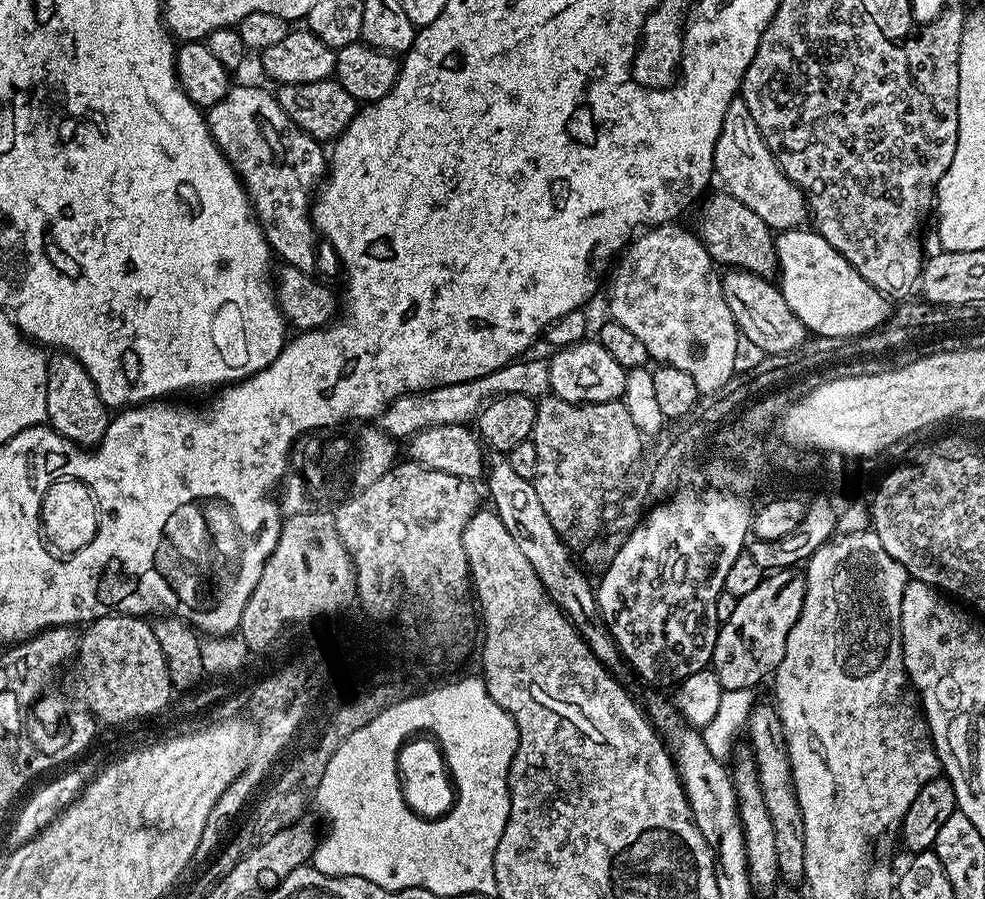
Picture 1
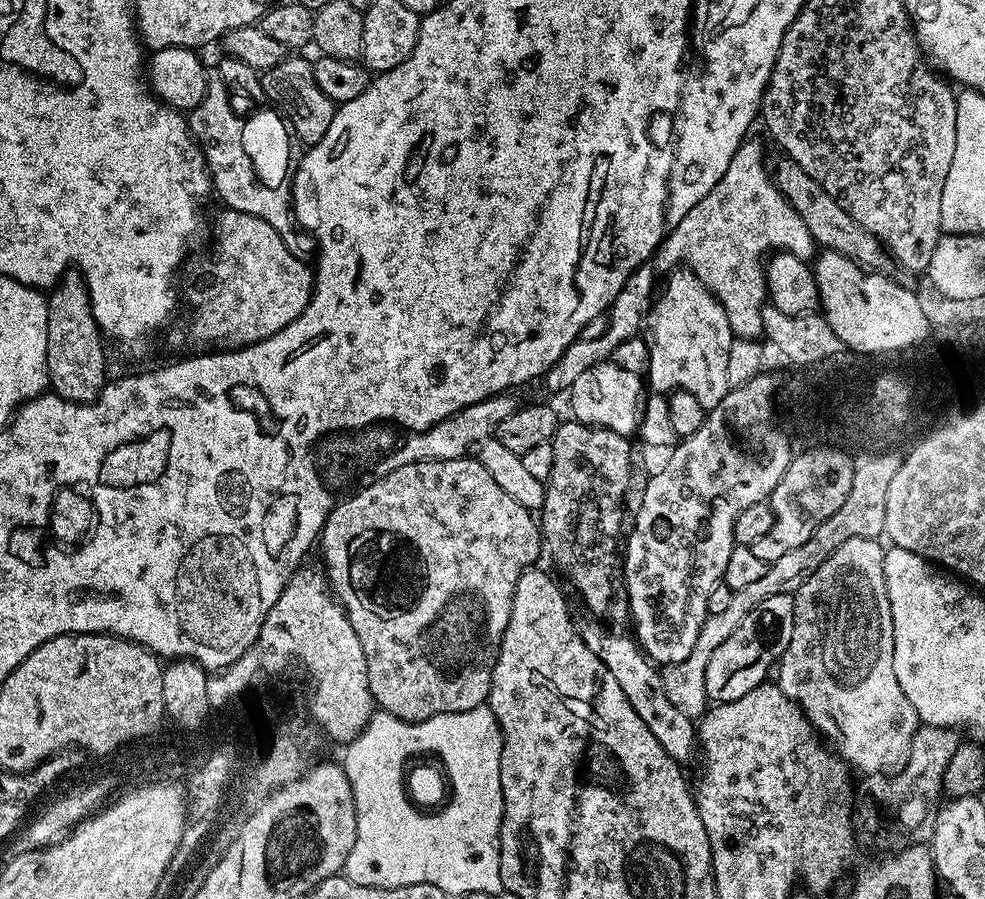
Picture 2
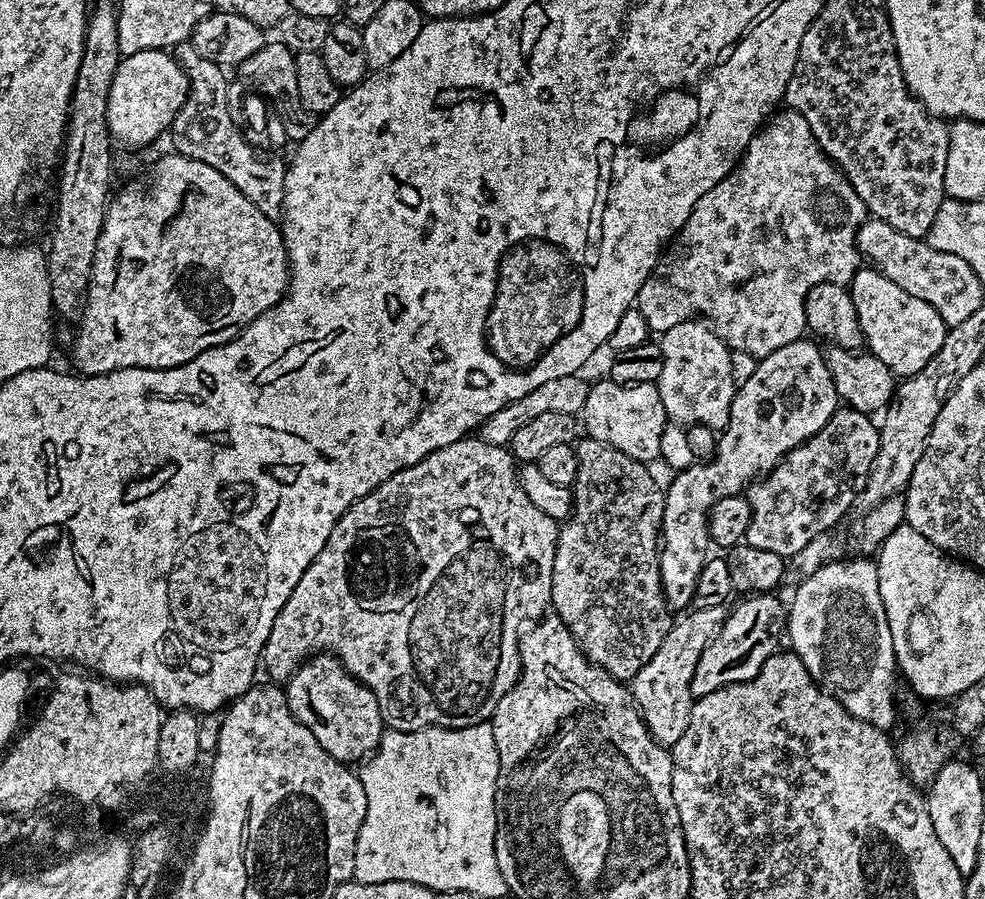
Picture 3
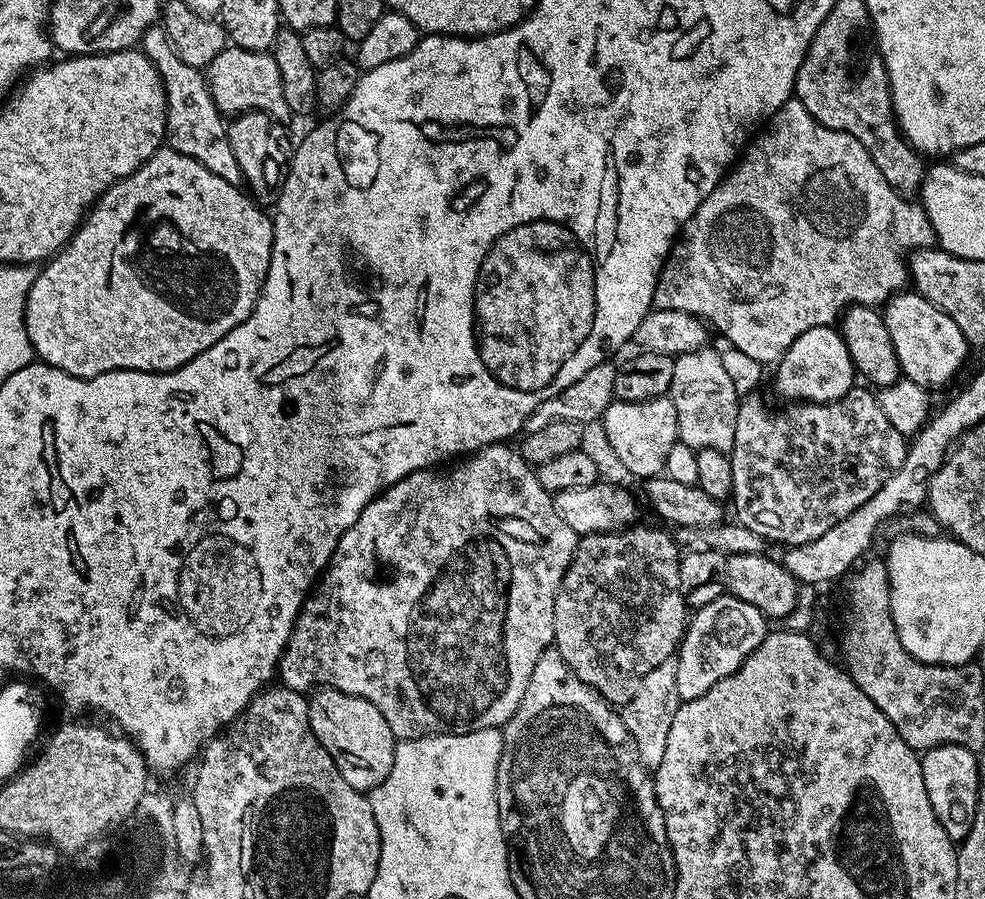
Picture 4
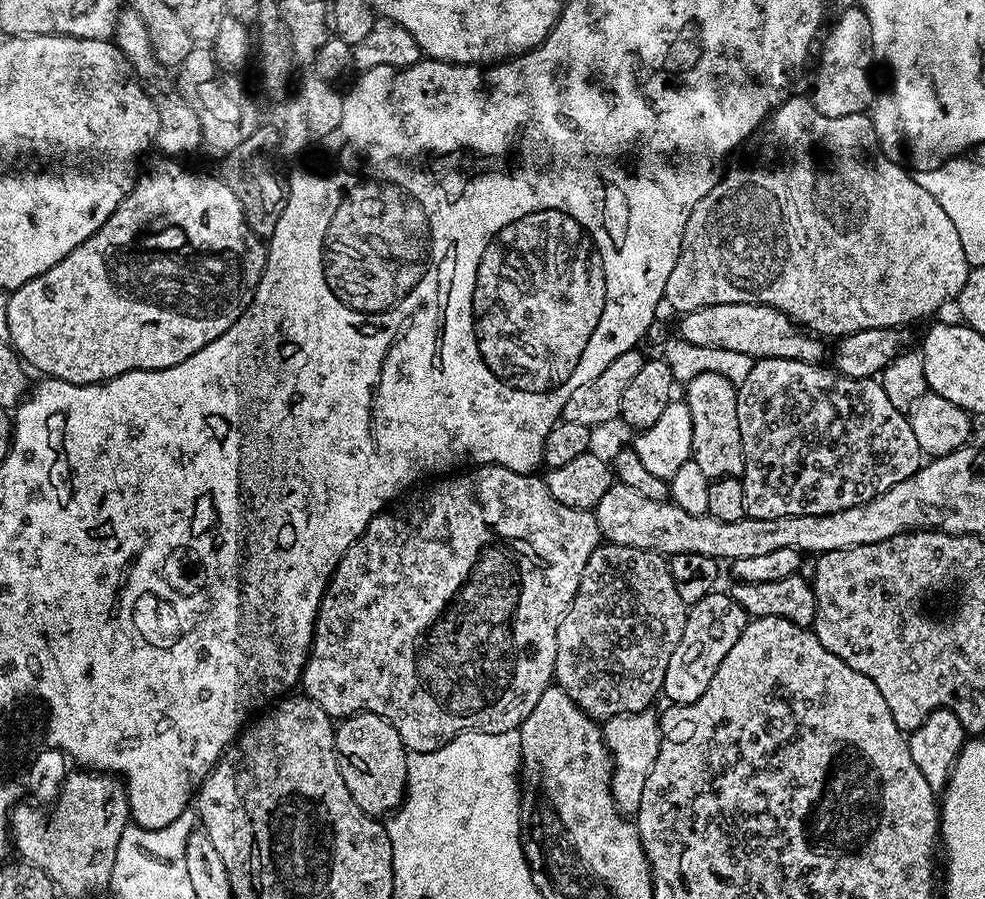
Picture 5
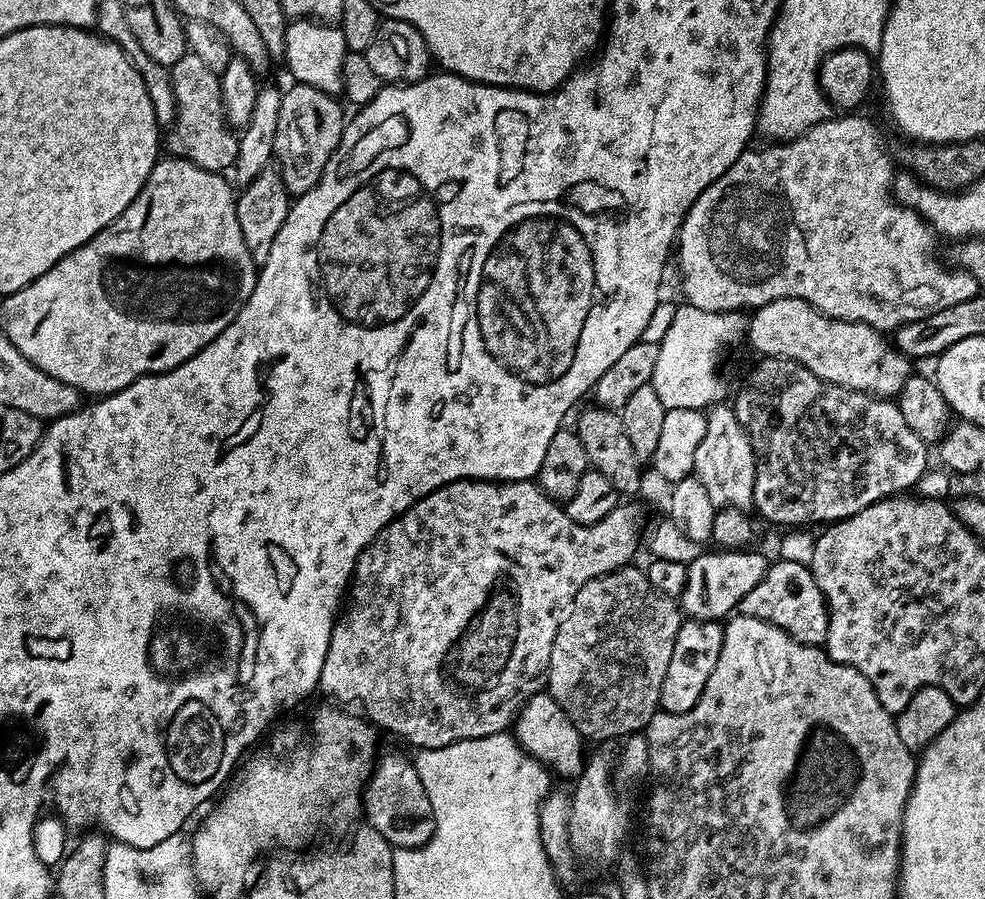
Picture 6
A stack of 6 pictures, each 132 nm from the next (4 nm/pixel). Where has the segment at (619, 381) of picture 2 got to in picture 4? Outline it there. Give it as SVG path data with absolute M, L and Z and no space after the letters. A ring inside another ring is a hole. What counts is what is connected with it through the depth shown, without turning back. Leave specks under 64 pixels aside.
M671 395L659 396L653 400L642 402L626 402L613 399L612 405L604 411L602 425L604 436L612 447L620 464L632 476L651 478L659 476L666 466L666 454L675 446L680 438L678 434L678 410L674 406Z

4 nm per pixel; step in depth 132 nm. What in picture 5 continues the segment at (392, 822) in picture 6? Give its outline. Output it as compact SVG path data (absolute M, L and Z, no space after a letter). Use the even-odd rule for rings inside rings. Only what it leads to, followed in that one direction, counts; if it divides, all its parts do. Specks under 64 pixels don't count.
M358 712L355 716L341 719L334 731L338 766L342 782L346 782L346 790L350 790L350 798L362 806L367 816L384 818L395 812L403 804L408 790L406 762L409 751L402 738L398 738L398 730L378 714Z

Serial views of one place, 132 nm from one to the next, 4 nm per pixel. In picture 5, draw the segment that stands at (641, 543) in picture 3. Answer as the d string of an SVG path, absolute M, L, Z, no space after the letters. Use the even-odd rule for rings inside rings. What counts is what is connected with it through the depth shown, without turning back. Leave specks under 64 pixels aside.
M607 542L590 554L574 602L558 626L555 683L587 716L603 722L620 714L646 712L661 695L670 654L686 630L689 605L684 604L675 588L669 561L658 552Z

